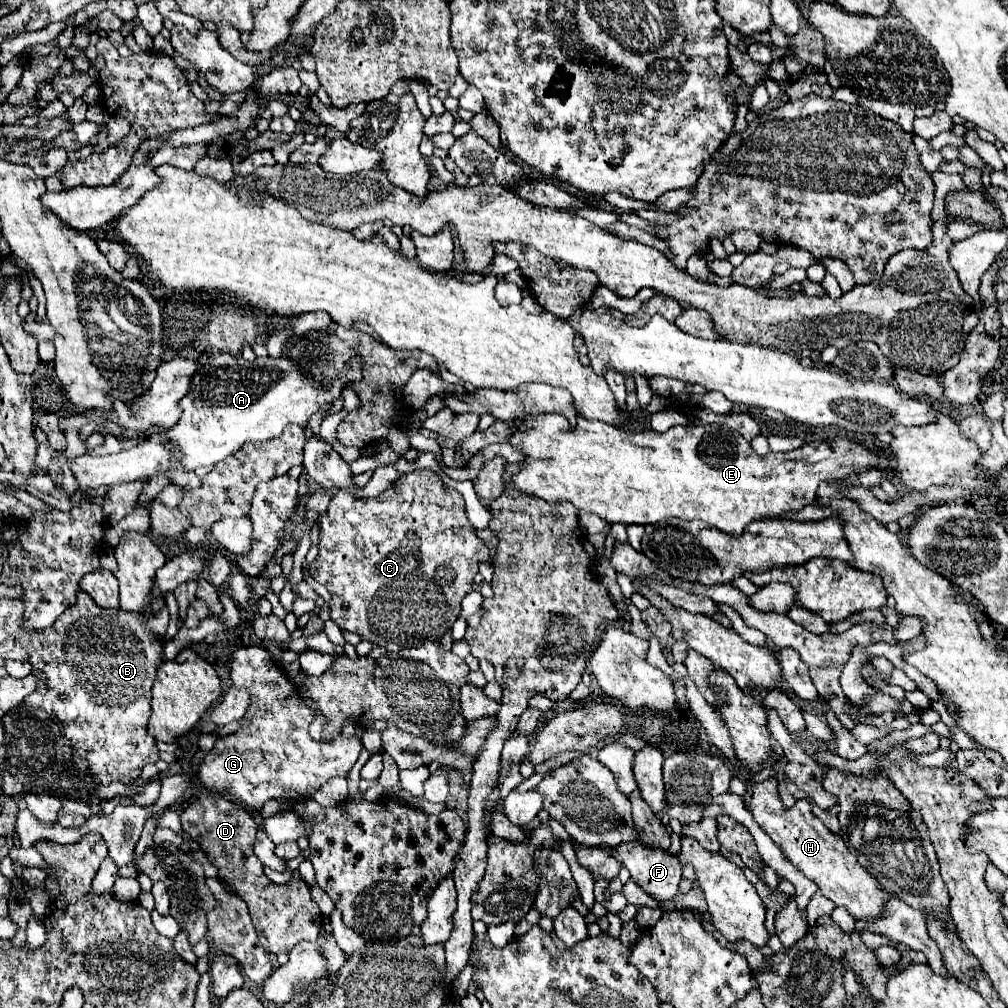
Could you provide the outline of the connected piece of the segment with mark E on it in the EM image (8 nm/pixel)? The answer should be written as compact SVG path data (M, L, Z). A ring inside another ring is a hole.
M540 414L538 418L524 418L518 422L518 430L510 438L510 444L526 454L520 472L512 478L512 482L526 494L540 496L546 502L572 502L576 508L596 512L608 522L656 524L666 518L702 520L732 538L738 538L754 520L766 520L772 516L780 518L786 512L800 512L804 506L814 504L820 482L834 482L848 478L850 474L878 468L878 456L874 452L844 436L804 444L790 452L768 452L766 456L758 456L750 442L726 424L672 426L668 432L658 434L652 430L622 430L582 416L578 416L576 426L568 426L566 418L558 414Z

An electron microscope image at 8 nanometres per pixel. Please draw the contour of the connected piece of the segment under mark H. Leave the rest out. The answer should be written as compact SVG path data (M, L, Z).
M768 778L764 782L752 782L750 800L746 810L754 816L760 828L776 842L776 846L786 852L786 856L794 862L798 870L804 872L806 878L814 880L820 892L832 900L836 906L844 906L856 920L878 918L886 896L878 888L878 880L872 878L856 860L856 856L848 850L842 836L832 834L820 818L812 814L810 800L798 800L792 808L786 808L778 794L778 780Z

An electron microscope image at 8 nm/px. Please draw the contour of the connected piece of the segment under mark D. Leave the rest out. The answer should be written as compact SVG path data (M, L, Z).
M202 792L186 802L180 812L180 820L184 832L188 832L200 844L210 864L216 866L218 878L230 886L232 892L244 898L258 934L258 942L268 952L288 954L298 942L314 940L318 936L324 916L318 904L312 900L310 886L302 878L292 878L286 884L274 884L266 878L264 866L254 854L258 826L244 806L236 802L230 804L230 800L218 796L216 792Z

